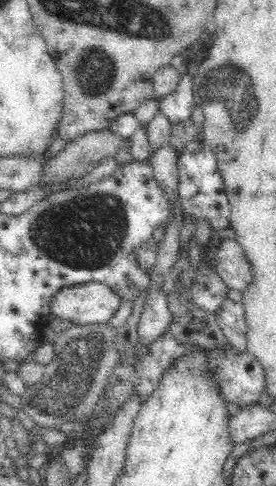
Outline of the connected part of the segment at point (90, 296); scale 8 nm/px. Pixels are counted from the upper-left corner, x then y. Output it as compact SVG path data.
M86 282L61 288L60 292L53 296L51 314L66 320L72 320L75 325L108 323L110 318L114 318L114 314L118 312L121 302L121 296L107 284Z

